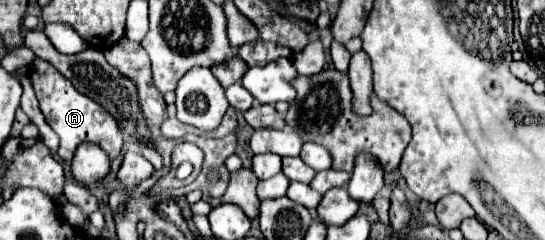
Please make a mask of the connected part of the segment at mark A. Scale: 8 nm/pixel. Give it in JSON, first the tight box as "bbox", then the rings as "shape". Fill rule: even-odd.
{"bbox":[30,59,122,163],"shape":[[[34,59],[30,65],[30,79],[34,83],[36,95],[38,95],[38,103],[40,103],[40,111],[46,119],[46,123],[54,129],[54,133],[60,139],[58,145],[58,157],[66,163],[70,163],[70,159],[74,157],[74,153],[80,143],[98,143],[110,159],[116,159],[120,155],[122,149],[122,133],[120,127],[116,123],[116,119],[106,113],[102,107],[98,107],[92,99],[80,95],[74,85],[60,75],[48,61],[42,59]],[[104,131],[104,133],[98,133]]]}

